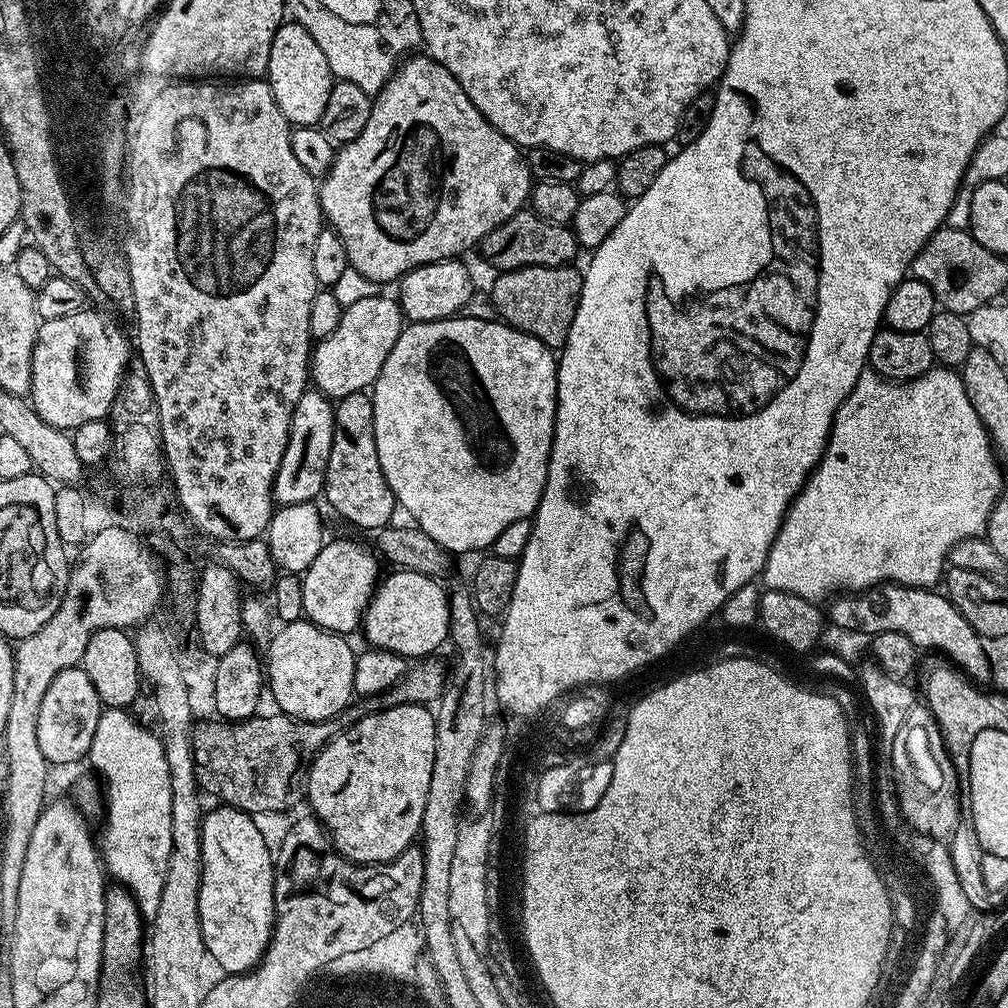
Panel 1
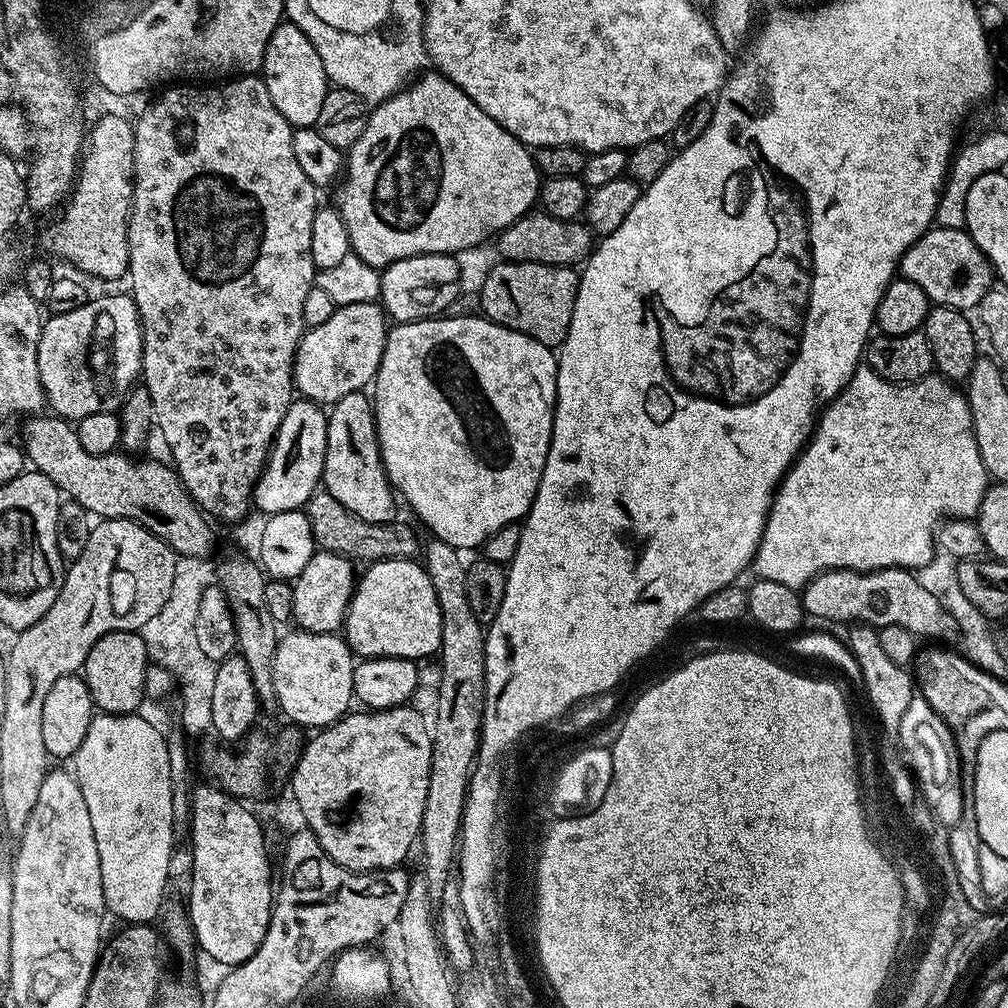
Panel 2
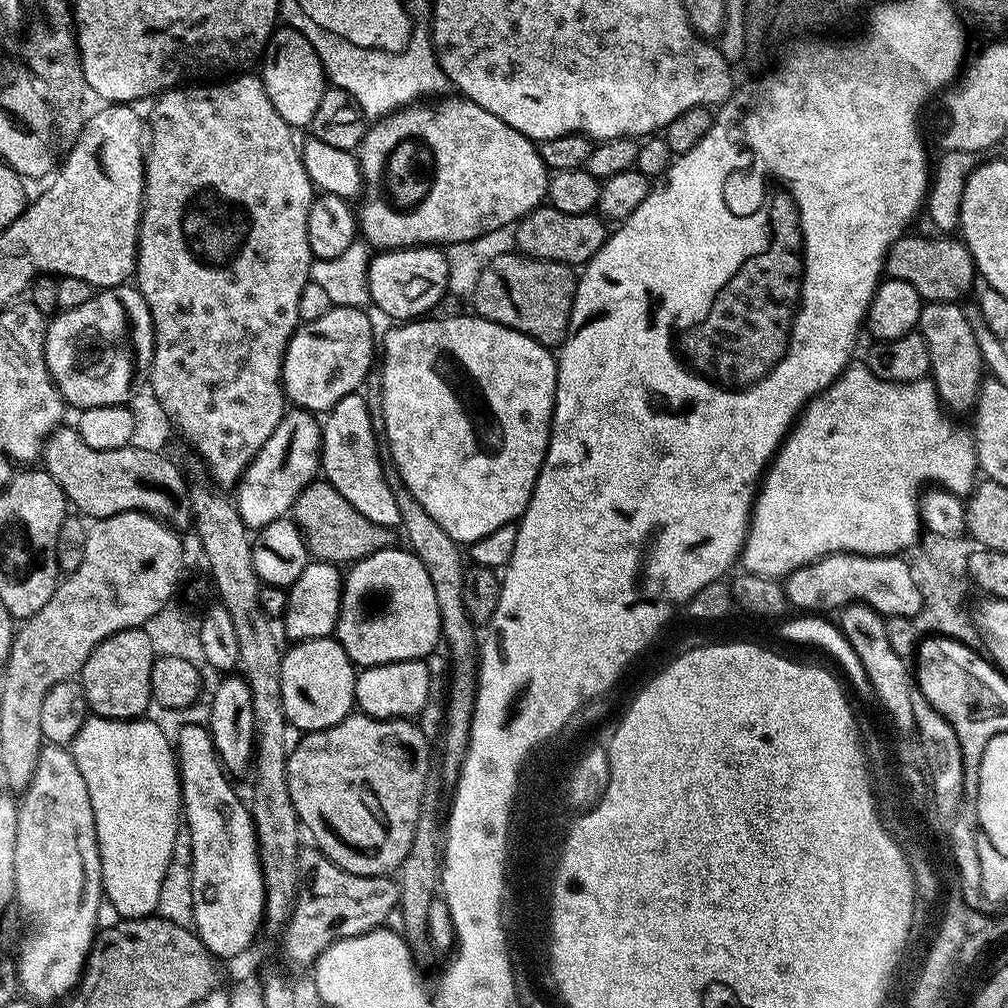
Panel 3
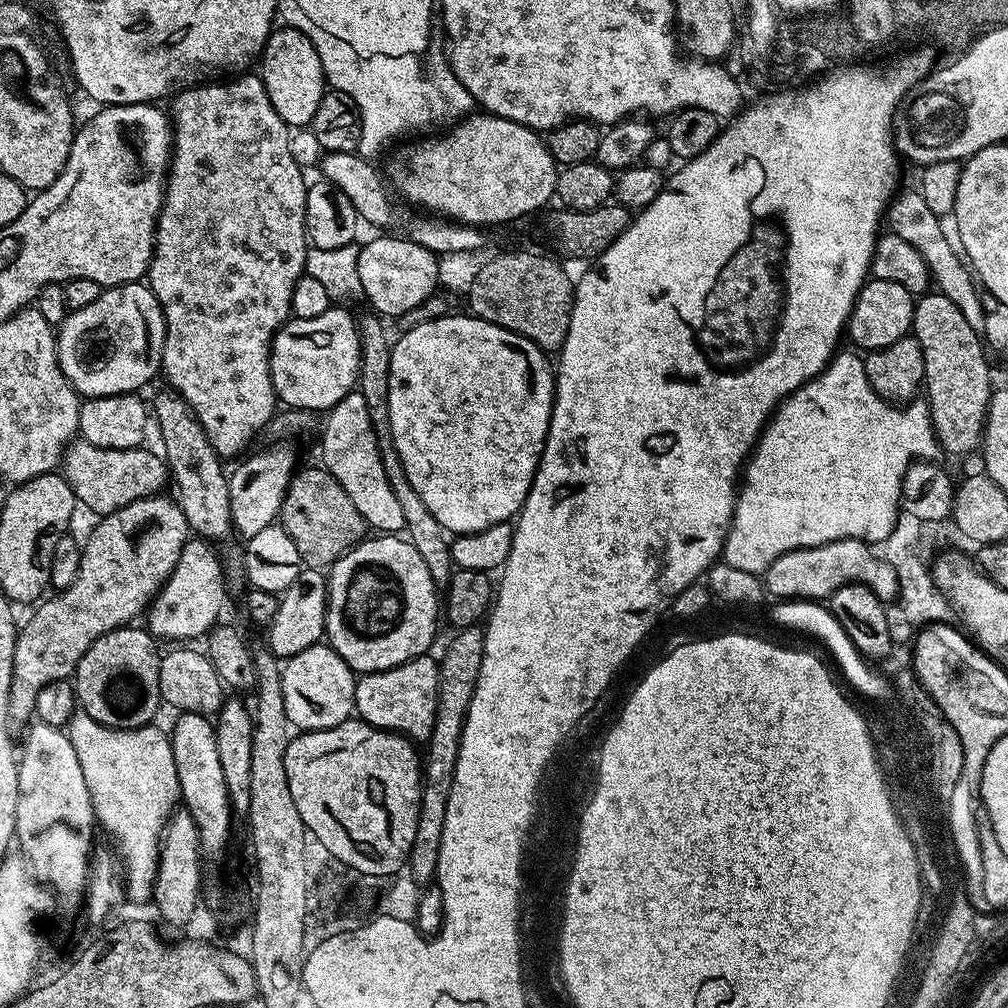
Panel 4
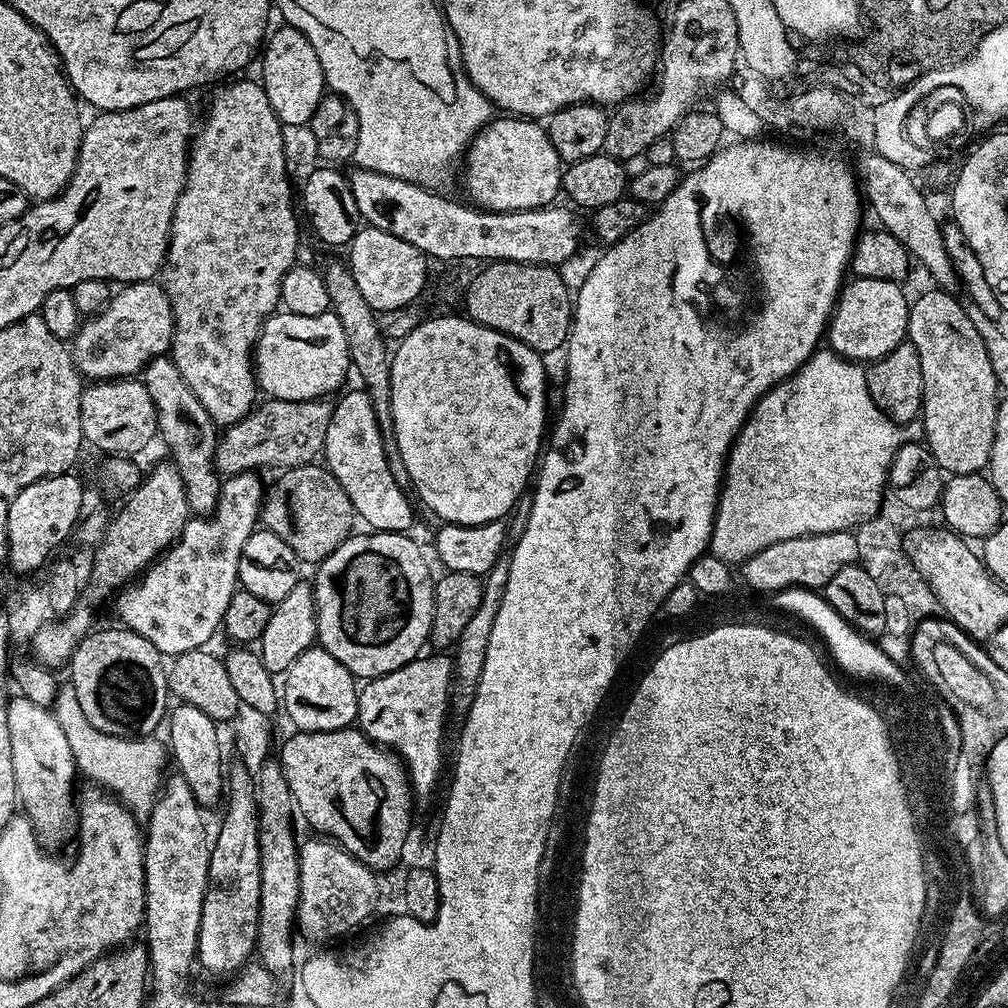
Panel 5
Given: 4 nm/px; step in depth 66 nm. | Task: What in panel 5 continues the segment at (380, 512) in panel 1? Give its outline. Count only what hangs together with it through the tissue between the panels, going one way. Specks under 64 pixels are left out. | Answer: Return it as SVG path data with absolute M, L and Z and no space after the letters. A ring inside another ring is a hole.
M347 392L332 405L330 427L326 430L322 453L323 463L334 474L334 478L338 478L342 490L346 490L346 498L350 498L353 513L359 519L361 516L369 529L407 533L412 524L412 504L408 501L409 493L390 474L382 434L378 430L378 418L374 418L374 406L367 392Z

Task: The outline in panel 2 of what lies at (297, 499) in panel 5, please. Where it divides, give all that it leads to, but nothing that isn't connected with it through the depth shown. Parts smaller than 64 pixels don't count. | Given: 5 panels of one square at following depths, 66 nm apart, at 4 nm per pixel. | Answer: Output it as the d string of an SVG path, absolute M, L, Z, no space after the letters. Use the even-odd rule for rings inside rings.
M317 490L308 499L306 511L310 530L314 534L317 545L323 551L344 556L347 560L353 562L406 560L415 557L421 551L422 540L416 537L414 529L407 528L404 524L396 524L397 522L387 524L366 522L358 518L358 514L350 514L350 510L346 510L346 506L342 506L342 502L338 502L338 498L334 498L329 492Z

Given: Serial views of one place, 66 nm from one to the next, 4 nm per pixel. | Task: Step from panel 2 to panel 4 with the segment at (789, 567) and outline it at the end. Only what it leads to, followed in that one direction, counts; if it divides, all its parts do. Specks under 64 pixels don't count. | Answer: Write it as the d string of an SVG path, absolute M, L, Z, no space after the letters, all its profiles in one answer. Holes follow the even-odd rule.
M837 351L824 371L819 372L814 379L806 381L798 390L794 390L781 400L771 420L764 426L746 463L742 468L742 483L738 488L736 497L736 511L732 513L732 524L728 528L728 534L724 537L724 551L722 560L732 567L741 568L744 571L762 574L774 563L780 555L788 551L796 551L799 548L818 547L824 543L834 542L836 539L858 539L865 542L879 542L895 530L896 521L901 519L901 480L909 464L915 461L935 461L938 441L936 431L932 425L932 415L928 409L928 401L917 398L903 406L883 400L870 386L866 378L863 359L855 351Z

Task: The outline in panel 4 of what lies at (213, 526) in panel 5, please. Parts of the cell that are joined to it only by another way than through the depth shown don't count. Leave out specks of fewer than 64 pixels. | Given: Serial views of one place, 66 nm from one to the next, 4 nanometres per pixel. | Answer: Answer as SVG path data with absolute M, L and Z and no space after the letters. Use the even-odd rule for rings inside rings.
M272 442L265 452L256 452L249 460L241 459L236 469L231 469L228 476L228 489L230 490L230 514L232 527L237 533L241 532L244 538L258 534L258 530L266 530L277 523L280 507L284 501L286 490L290 486L294 473L297 471L296 452L288 442ZM192 538L182 550L170 578L147 609L146 626L153 637L190 642L192 638L207 635L221 619L219 616L224 608L226 568L222 560L208 548L211 548L209 541Z

